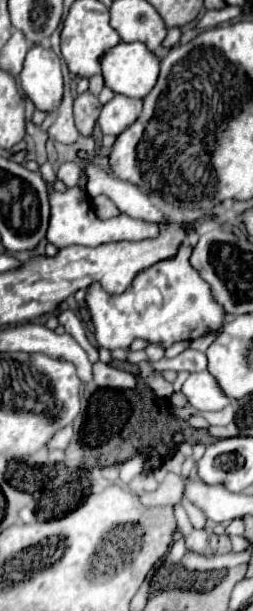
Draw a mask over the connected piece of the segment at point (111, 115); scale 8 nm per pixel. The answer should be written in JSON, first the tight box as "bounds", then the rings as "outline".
{"bounds":[99,94,141,134],"outline":[[[115,94],[115,98],[111,102],[107,102],[101,110],[99,116],[99,126],[103,130],[103,134],[121,134],[125,132],[125,128],[129,128],[141,114],[141,100],[123,96],[123,94]]]}

